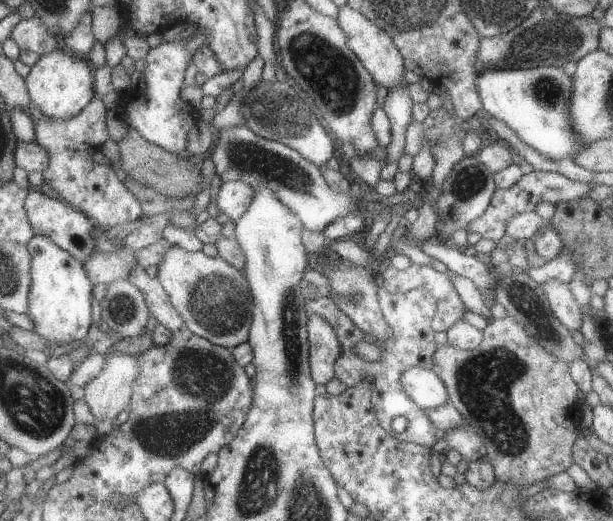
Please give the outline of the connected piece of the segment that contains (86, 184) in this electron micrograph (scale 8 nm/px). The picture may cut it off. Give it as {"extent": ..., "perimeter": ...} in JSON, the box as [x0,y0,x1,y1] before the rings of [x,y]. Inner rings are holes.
{"extent":[36,95,144,229],"perimeter":[[[97,95],[95,100],[75,118],[36,121],[37,143],[43,145],[50,156],[49,168],[43,173],[44,183],[56,190],[60,197],[75,210],[86,214],[98,226],[112,229],[142,219],[144,210],[140,200],[124,186],[116,172],[108,165],[100,165],[92,156],[111,138],[107,126],[107,104]]]}

